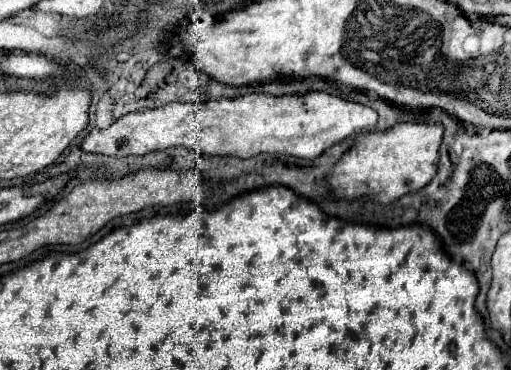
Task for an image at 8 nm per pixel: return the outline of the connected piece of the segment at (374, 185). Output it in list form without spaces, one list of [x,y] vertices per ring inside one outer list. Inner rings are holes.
[[[398,123],[388,133],[366,131],[354,143],[354,147],[338,161],[338,165],[328,177],[328,183],[336,197],[354,199],[360,195],[370,195],[376,203],[388,205],[398,197],[418,191],[430,183],[430,179],[436,175],[440,141],[440,125]]]

